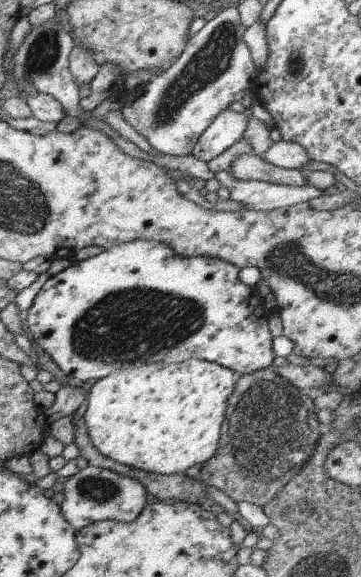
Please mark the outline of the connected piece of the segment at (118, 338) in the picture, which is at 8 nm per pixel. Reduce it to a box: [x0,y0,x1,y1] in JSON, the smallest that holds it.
[25,240,277,381]

